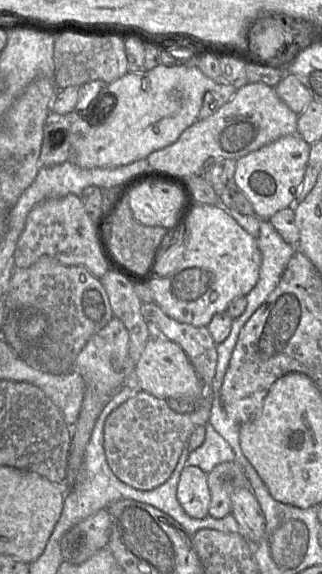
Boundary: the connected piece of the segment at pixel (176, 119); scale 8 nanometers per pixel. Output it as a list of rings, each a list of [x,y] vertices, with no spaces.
[[[158,65],[144,72],[126,73],[121,78],[107,85],[107,93],[100,101],[100,110],[94,107],[90,115],[96,117],[84,119],[76,114],[70,116],[70,142],[72,160],[81,168],[114,168],[146,159],[156,150],[165,148],[177,141],[179,136],[197,121],[204,95],[213,90],[217,82],[207,77],[197,67]]]

